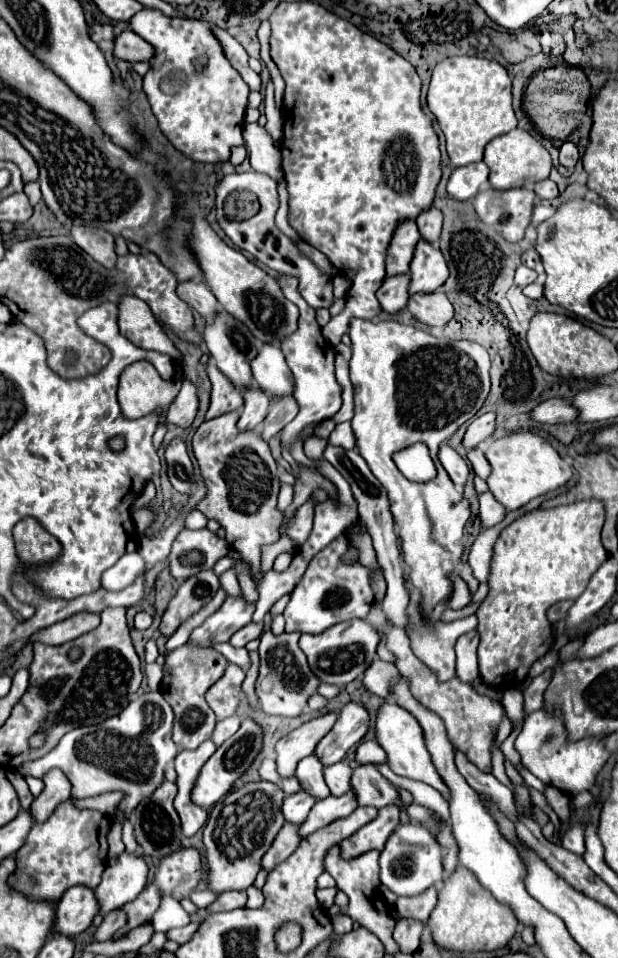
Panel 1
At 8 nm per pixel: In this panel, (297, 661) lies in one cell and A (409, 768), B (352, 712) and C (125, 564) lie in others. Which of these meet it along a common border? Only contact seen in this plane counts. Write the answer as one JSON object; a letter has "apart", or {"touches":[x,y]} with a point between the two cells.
{"A":"apart","B":"apart","C":"apart"}

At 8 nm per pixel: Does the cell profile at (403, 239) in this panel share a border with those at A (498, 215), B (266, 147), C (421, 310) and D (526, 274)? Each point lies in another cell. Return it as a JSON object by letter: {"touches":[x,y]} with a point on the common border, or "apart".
{"A":"apart","B":"apart","C":"apart","D":"apart"}

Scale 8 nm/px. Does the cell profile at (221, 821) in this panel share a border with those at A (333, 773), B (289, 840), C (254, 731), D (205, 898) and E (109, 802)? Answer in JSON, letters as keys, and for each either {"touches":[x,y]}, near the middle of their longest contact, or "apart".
{"A":"apart","B":{"touches":[271,844]},"C":{"touches":[219,800]},"D":{"touches":[212,890]},"E":"apart"}

